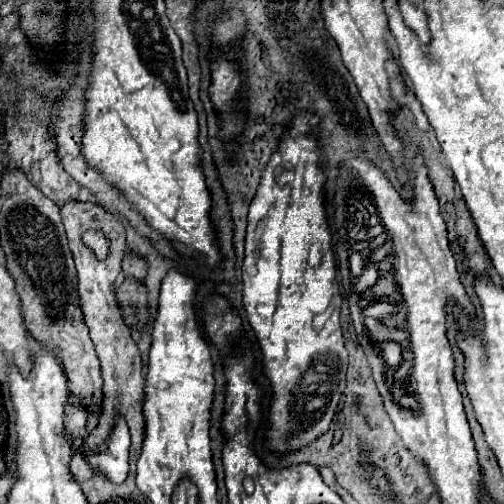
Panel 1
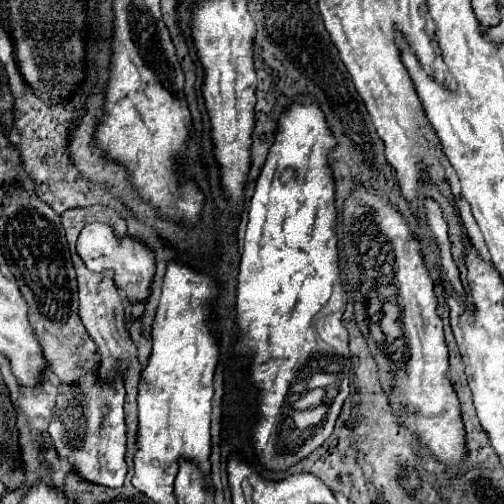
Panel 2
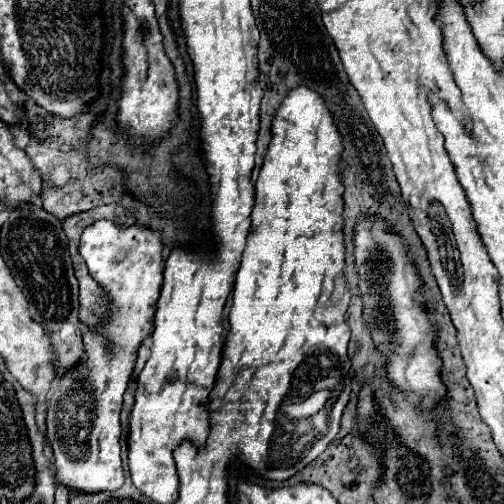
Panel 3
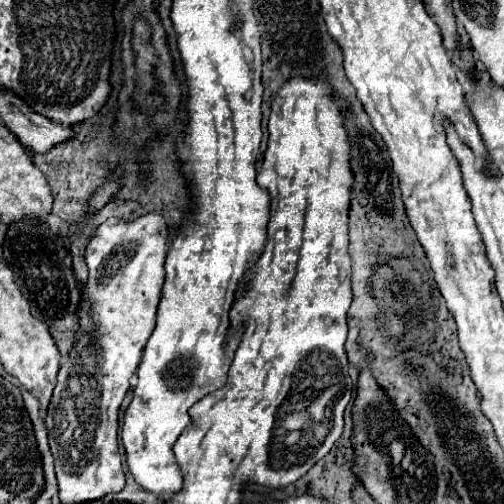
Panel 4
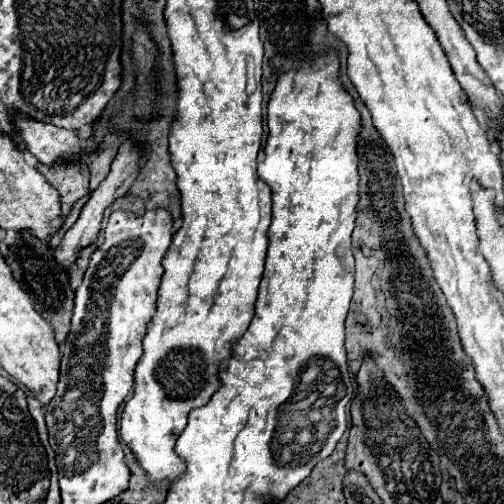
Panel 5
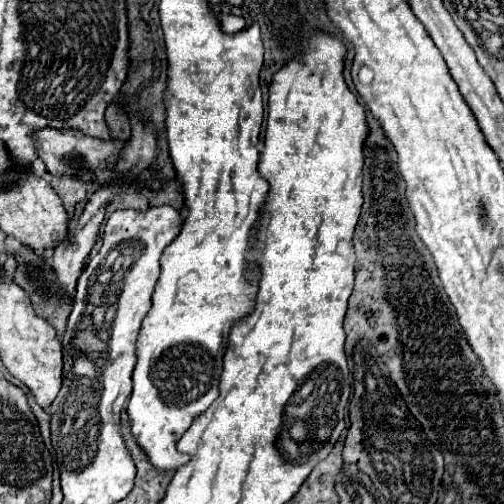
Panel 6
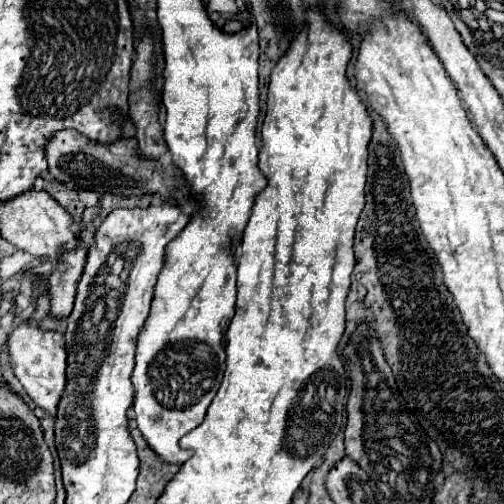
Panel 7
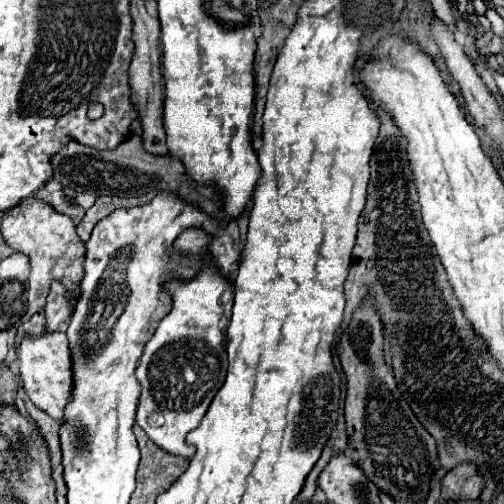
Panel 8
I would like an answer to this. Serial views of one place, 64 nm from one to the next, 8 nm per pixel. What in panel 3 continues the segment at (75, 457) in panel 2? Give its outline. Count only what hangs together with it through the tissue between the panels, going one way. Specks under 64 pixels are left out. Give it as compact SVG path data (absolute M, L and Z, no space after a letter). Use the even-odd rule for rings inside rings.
M98 220L84 228L80 236L80 256L84 258L90 274L114 302L112 314L106 316L104 328L92 332L84 330L86 360L60 378L60 388L50 394L46 410L48 440L54 450L58 480L68 490L100 492L118 490L124 484L124 468L120 458L120 412L122 396L130 374L134 370L137 351L144 336L152 330L154 306L160 296L162 270L160 234L138 224L130 228L118 228L110 220ZM104 340L112 342L112 350L104 348Z

